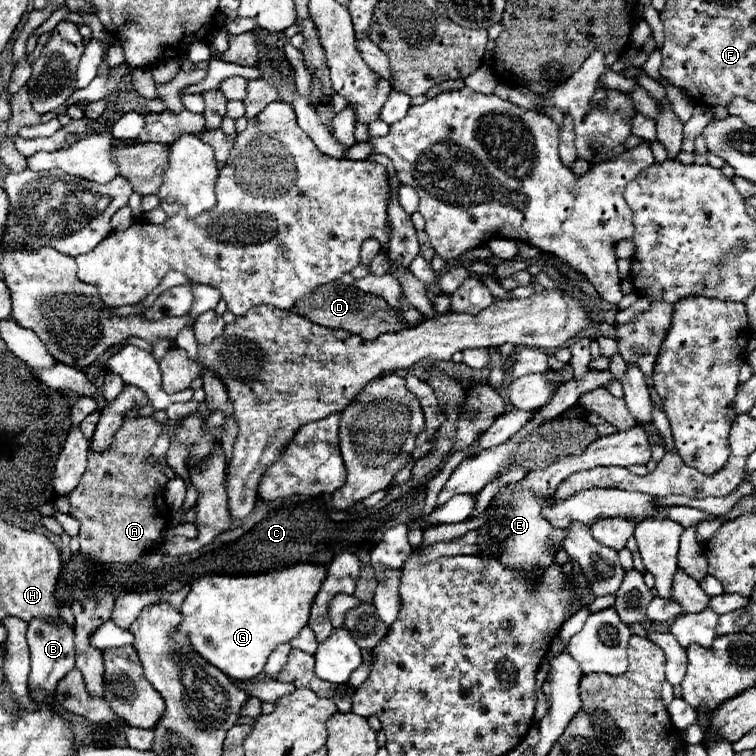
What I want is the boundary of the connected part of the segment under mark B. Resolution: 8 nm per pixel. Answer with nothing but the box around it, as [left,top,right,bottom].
[28,620,74,694]

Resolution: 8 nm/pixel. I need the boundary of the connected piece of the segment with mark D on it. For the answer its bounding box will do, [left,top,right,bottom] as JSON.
[294,282,408,340]

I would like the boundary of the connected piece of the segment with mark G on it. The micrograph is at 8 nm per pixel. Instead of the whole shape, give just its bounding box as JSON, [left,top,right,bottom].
[178,564,326,680]

